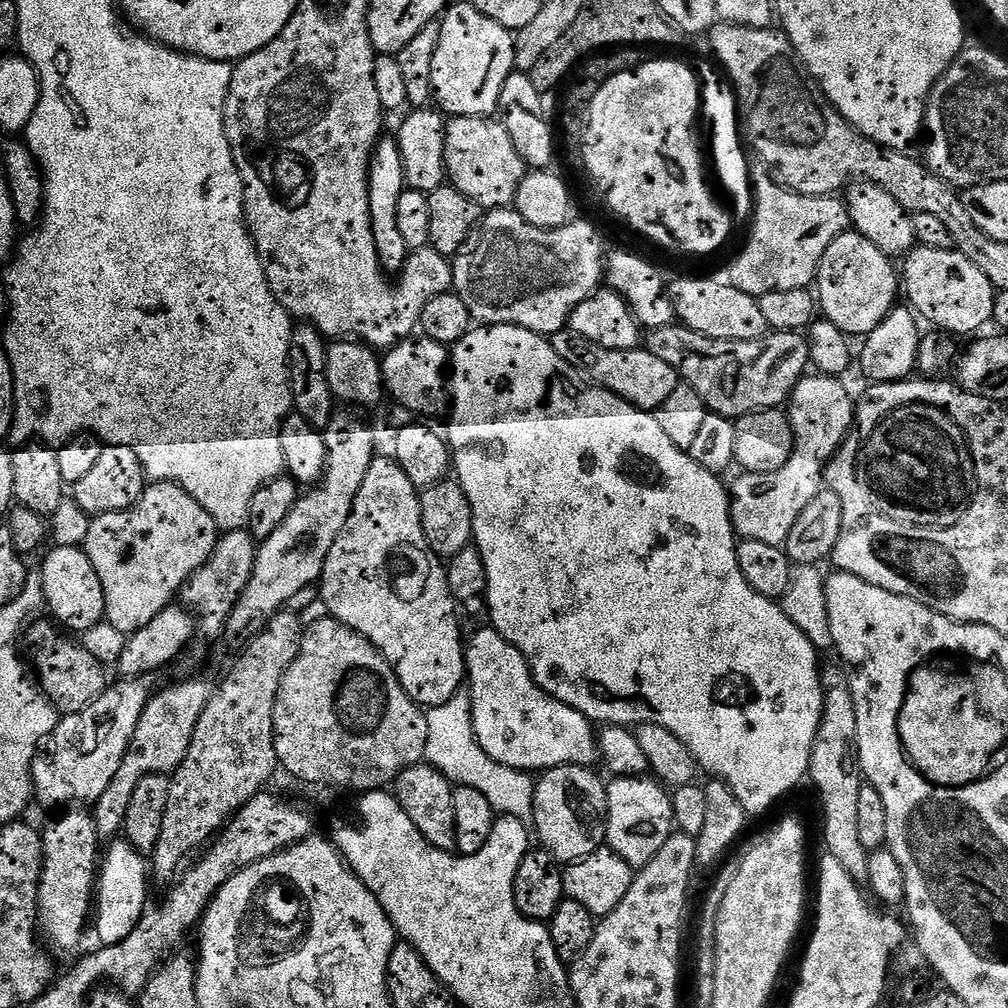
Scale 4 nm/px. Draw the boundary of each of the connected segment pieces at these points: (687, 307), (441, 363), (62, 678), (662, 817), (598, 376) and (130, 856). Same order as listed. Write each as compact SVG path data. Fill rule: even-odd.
M676 280L667 289L676 311L676 320L685 328L694 330L706 338L737 340L746 342L768 335L770 329L760 309L759 299L750 294L742 294L727 282L719 284L716 280Z
M423 334L413 335L411 338L402 340L392 348L387 349L382 356L384 370L384 387L389 397L396 399L395 403L401 408L410 410L417 417L440 416L450 408L450 380L446 373L450 368L450 352L445 345L434 342L434 338Z
M51 623L48 624L36 624L29 632L27 629L26 640L28 636L28 644L32 647L32 660L36 663L35 675L44 695L51 700L57 713L69 716L86 710L86 706L90 706L106 691L106 668L98 658L94 658L94 654L88 652L83 643L75 644L74 641L67 640L72 638L61 634Z
M616 778L607 785L608 790L608 835L607 847L617 852L633 868L646 867L662 850L666 838L674 831L672 823L671 795L655 779Z
M561 330L551 333L552 349L558 358L567 360L569 364L580 369L581 373L591 383L612 392L633 408L655 410L674 394L677 384L681 383L680 376L662 358L654 358L647 347L641 346L634 350L606 350L602 346L574 342L571 331ZM576 343L576 344L572 344Z
M117 838L107 845L106 855L98 868L98 891L94 896L94 928L96 924L96 936L101 945L122 942L122 938L138 926L144 907L150 902L148 876L150 880L150 868L145 857L136 852L127 840Z

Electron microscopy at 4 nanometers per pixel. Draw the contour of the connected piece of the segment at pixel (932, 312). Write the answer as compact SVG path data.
M917 246L903 257L902 263L902 292L908 295L907 303L917 317L925 316L932 326L945 333L957 332L968 337L992 320L997 289L992 287L990 278L955 247L934 250Z

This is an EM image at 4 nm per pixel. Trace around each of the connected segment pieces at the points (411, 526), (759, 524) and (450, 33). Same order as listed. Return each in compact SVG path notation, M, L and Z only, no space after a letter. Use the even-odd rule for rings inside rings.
M384 454L377 455L370 470L366 470L366 479L362 482L362 490L358 490L358 498L354 498L350 518L346 518L346 526L342 534L338 534L334 546L330 546L324 573L318 581L319 588L328 607L327 615L366 637L368 643L388 659L398 682L414 703L425 710L437 708L461 691L466 680L466 644L462 636L460 640L460 624L456 621L458 605L448 589L445 565L433 556L424 537L420 492L395 459L388 457L387 460Z
M819 374L805 375L804 379L798 382L790 397L792 453L786 466L782 466L777 472L740 474L733 482L732 488L730 484L732 531L737 537L764 542L766 546L775 548L787 545L790 530L794 530L794 522L798 522L798 514L802 514L802 510L810 506L812 499L822 491L822 485L825 483L824 470L832 461L832 455L840 449L844 437L851 431L854 423L853 397L848 397L847 390L840 383L837 377Z
M470 2L453 3L439 21L438 50L434 50L432 91L437 105L449 117L491 117L499 109L502 86L516 68L513 33L486 18Z

